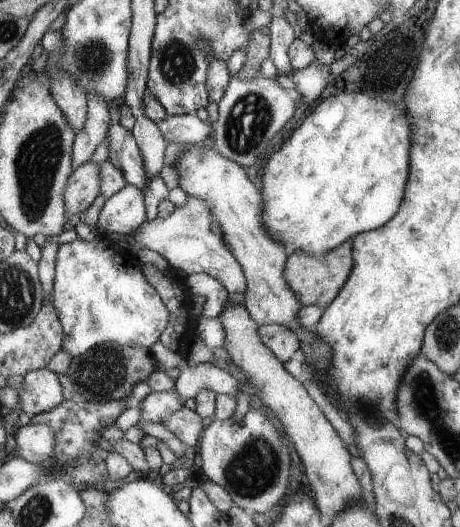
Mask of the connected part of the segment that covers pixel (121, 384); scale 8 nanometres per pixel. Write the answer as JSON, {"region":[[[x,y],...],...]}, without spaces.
{"region":[[[106,343],[89,352],[77,357],[77,360],[73,359],[67,374],[75,380],[77,392],[83,396],[85,401],[97,403],[124,400],[127,396],[131,396],[131,392],[137,384],[149,380],[157,363],[155,355],[151,353],[150,349],[145,350],[145,348],[125,348],[125,346]]]}

